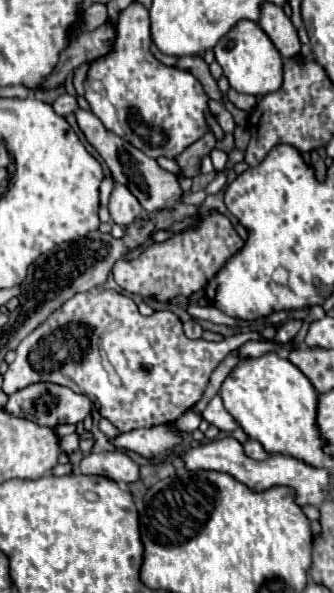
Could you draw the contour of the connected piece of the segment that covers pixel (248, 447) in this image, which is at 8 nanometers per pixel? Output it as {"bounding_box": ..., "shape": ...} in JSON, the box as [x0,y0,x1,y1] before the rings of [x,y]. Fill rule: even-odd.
{"bounding_box":[244,439,270,459],"shape":[[[248,439],[248,441],[244,443],[244,451],[246,451],[246,455],[252,457],[252,459],[268,459],[268,457],[270,457],[270,453],[266,453],[266,449],[264,449],[258,441],[252,441],[252,439]]]}

